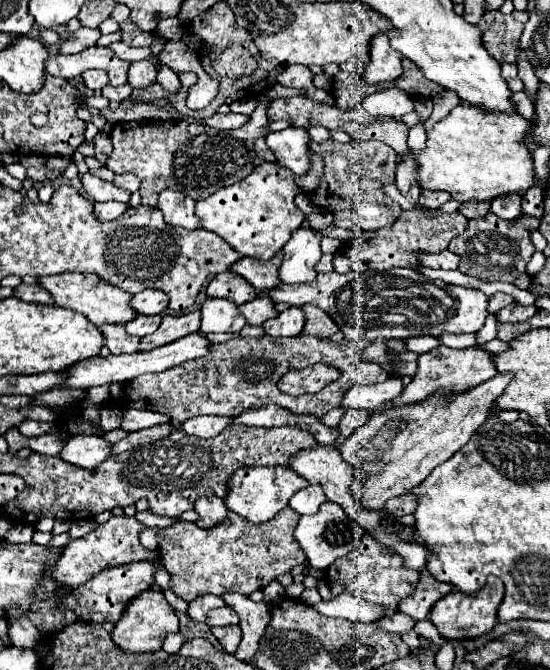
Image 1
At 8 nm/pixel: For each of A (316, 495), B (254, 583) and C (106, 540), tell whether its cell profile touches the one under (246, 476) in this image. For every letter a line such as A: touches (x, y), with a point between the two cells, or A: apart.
A: touches (295, 493)
B: touches (254, 522)
C: apart

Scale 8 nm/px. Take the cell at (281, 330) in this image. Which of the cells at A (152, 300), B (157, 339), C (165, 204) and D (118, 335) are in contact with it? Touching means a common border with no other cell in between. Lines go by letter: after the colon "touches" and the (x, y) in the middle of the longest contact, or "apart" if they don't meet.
A: apart
B: apart
C: apart
D: apart

